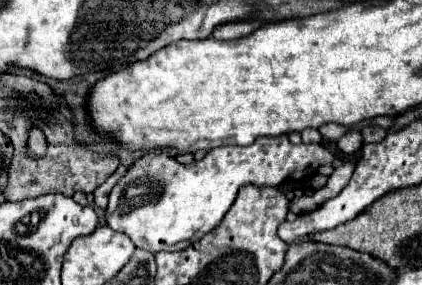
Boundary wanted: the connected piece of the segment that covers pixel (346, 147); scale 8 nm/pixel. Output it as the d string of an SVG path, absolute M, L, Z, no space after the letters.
M350 128L340 140L338 140L338 148L346 154L354 154L356 150L362 148L362 134L356 128Z

